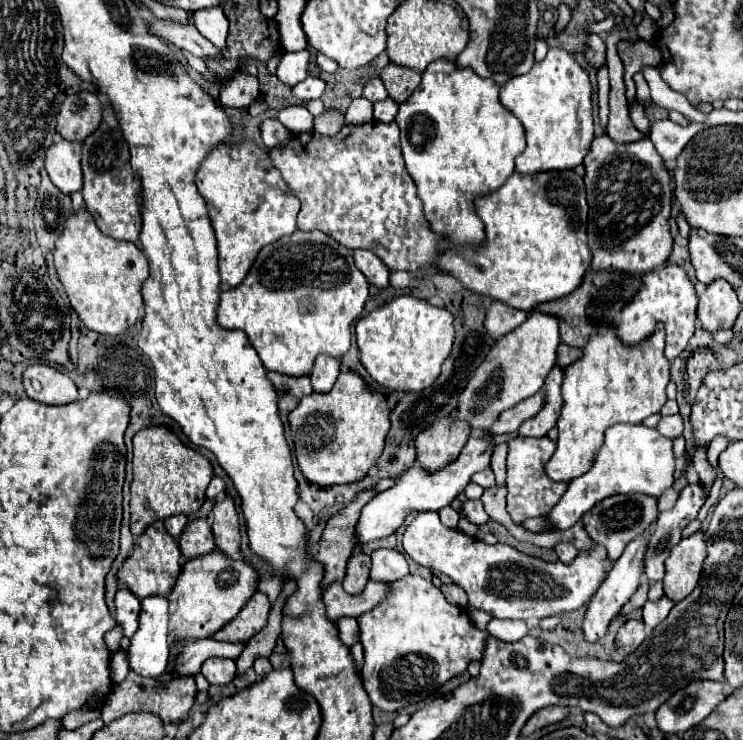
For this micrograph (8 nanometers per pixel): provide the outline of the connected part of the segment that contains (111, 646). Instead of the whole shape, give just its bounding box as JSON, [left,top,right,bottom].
[105,627,123,655]

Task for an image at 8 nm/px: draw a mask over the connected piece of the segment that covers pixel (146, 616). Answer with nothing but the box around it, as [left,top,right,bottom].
[125,597,169,677]

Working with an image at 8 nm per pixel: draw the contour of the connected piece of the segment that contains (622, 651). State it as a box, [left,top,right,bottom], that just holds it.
[615,619,645,657]

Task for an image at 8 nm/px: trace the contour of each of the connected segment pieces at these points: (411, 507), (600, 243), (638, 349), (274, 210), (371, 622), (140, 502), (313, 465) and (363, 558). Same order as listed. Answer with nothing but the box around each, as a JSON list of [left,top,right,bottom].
[[357,431,493,543],[585,135,673,275],[545,323,669,483],[197,141,299,287],[359,575,487,711],[131,427,213,535],[289,371,389,487],[343,553,371,595]]

